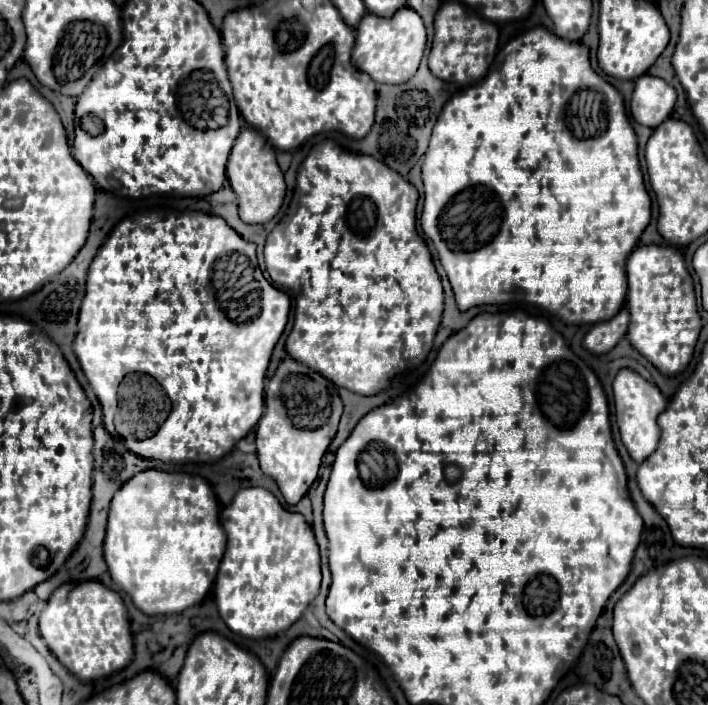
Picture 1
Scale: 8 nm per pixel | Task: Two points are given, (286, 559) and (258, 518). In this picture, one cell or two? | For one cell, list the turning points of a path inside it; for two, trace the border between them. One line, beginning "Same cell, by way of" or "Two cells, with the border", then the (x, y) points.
Same cell, by way of (267, 571), (263, 549)

